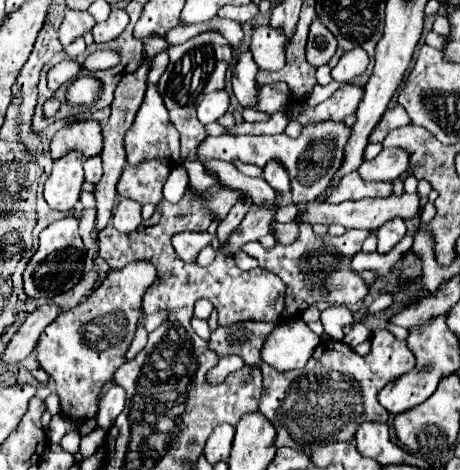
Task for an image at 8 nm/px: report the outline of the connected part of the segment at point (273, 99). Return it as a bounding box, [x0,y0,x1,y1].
[254,82,290,114]

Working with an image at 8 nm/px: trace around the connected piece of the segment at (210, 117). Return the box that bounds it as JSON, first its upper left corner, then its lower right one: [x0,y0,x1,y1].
[198,90,230,124]

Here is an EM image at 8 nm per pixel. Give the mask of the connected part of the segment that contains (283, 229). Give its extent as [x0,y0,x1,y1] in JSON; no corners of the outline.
[276,222,298,244]

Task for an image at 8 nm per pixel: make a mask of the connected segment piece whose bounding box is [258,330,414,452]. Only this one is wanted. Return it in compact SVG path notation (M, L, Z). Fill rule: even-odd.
M378 330L372 334L372 350L366 356L358 356L350 346L338 340L324 340L314 350L312 358L308 360L306 368L278 372L268 364L260 364L262 370L262 398L260 398L260 412L272 422L276 428L276 448L288 446L294 450L314 450L328 442L354 442L354 432L362 422L386 422L388 412L378 402L378 392L390 382L410 372L414 368L414 354L410 352L406 340L398 340L388 330Z

